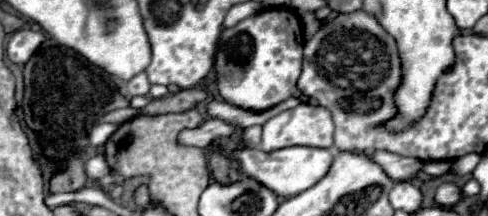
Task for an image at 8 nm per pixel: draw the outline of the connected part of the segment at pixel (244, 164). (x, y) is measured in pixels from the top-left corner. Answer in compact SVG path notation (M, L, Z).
M291 146L291 148L279 148L273 152L263 152L259 148L237 148L233 150L235 160L239 162L239 172L249 178L257 178L259 184L273 190L277 196L295 196L307 188L311 188L323 174L327 174L333 152L325 148L307 148L307 146Z

